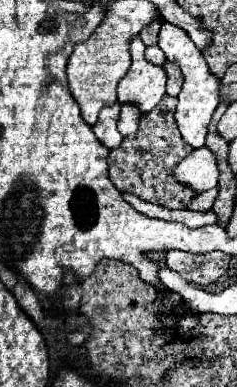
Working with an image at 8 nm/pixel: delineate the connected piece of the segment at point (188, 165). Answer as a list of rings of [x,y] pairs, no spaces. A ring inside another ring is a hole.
[[[193,149],[185,159],[181,159],[175,169],[173,177],[193,189],[195,193],[203,193],[211,187],[217,187],[219,171],[215,163],[215,155],[209,149]]]

